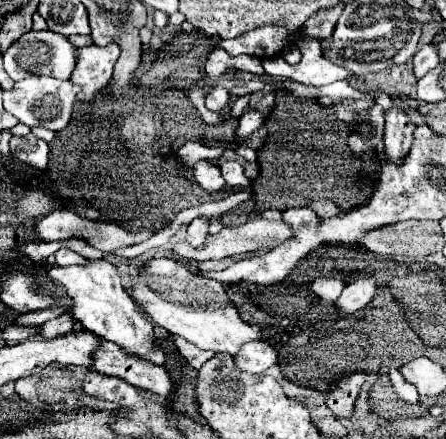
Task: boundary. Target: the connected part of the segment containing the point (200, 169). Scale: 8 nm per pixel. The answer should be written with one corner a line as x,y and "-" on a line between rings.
201,159
193,165
193,175
195,175
195,181
205,189
205,191
219,191
225,187
225,181
223,181
223,175
221,175
221,169
219,165
215,165
213,161
209,159

